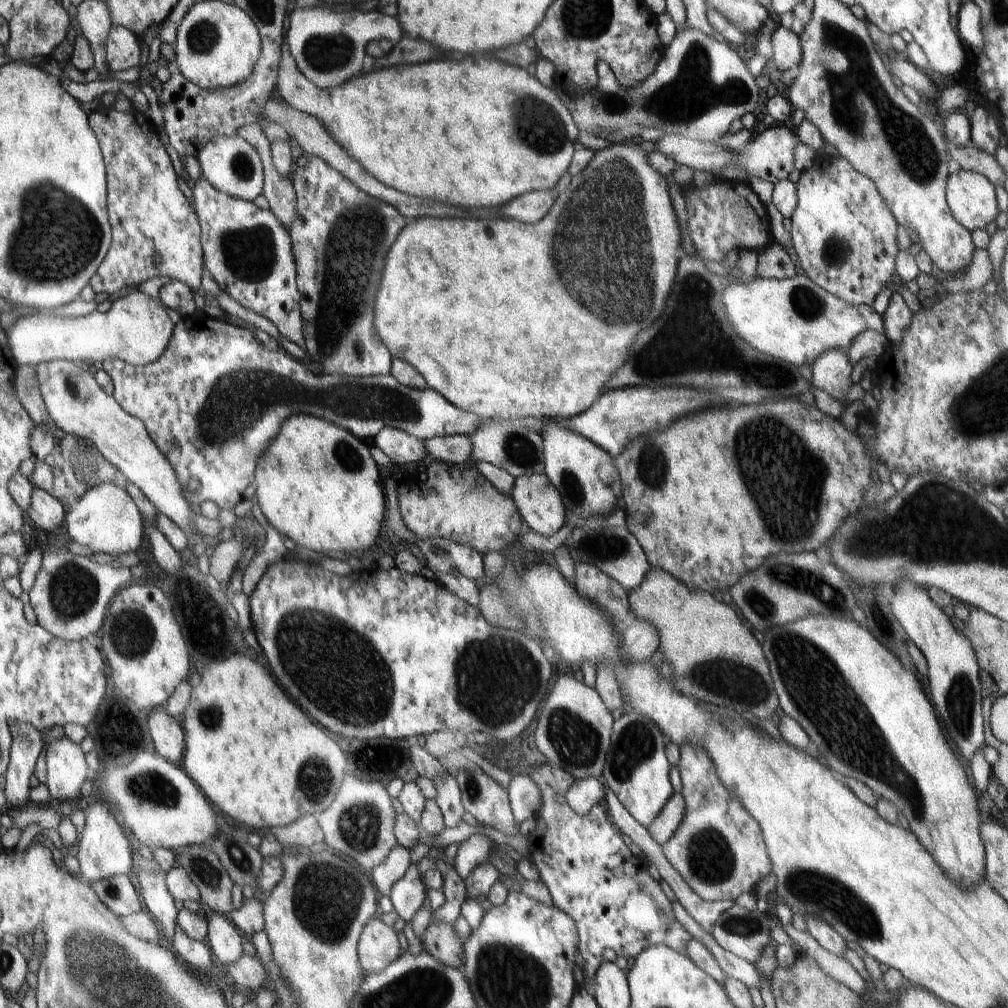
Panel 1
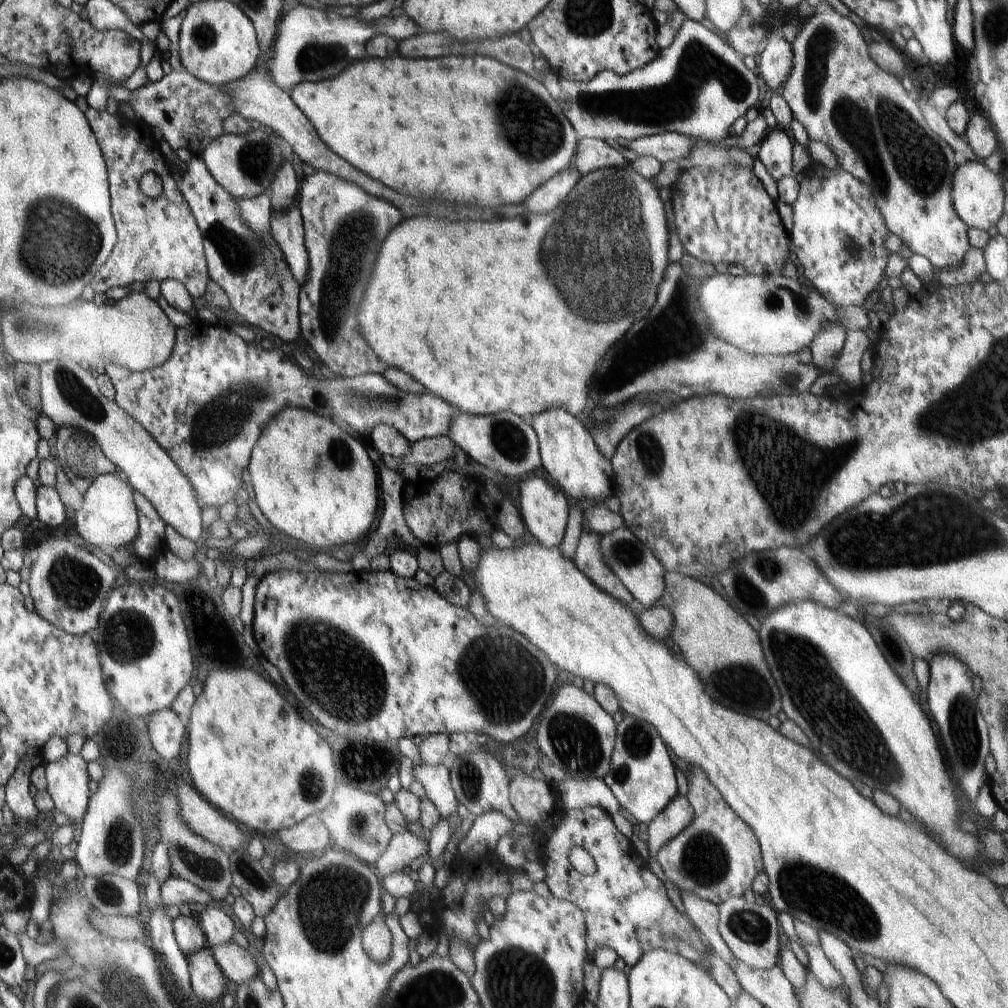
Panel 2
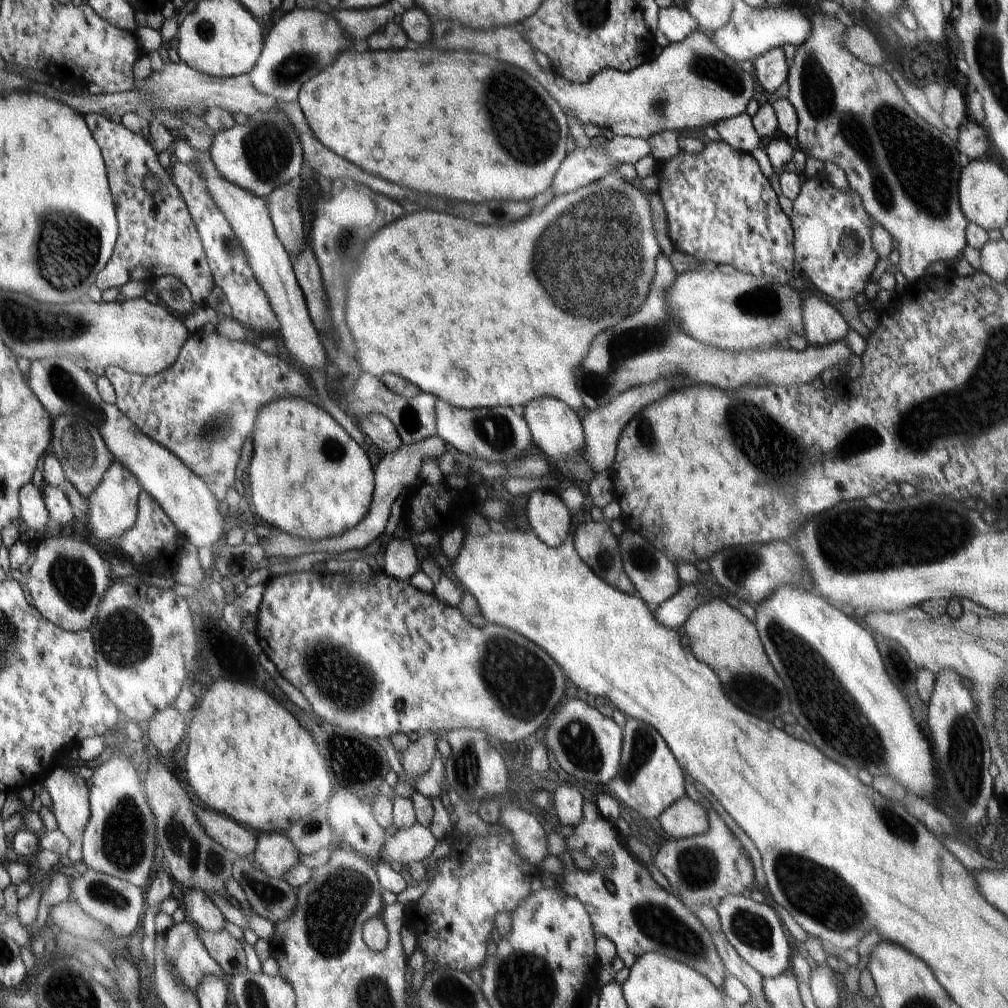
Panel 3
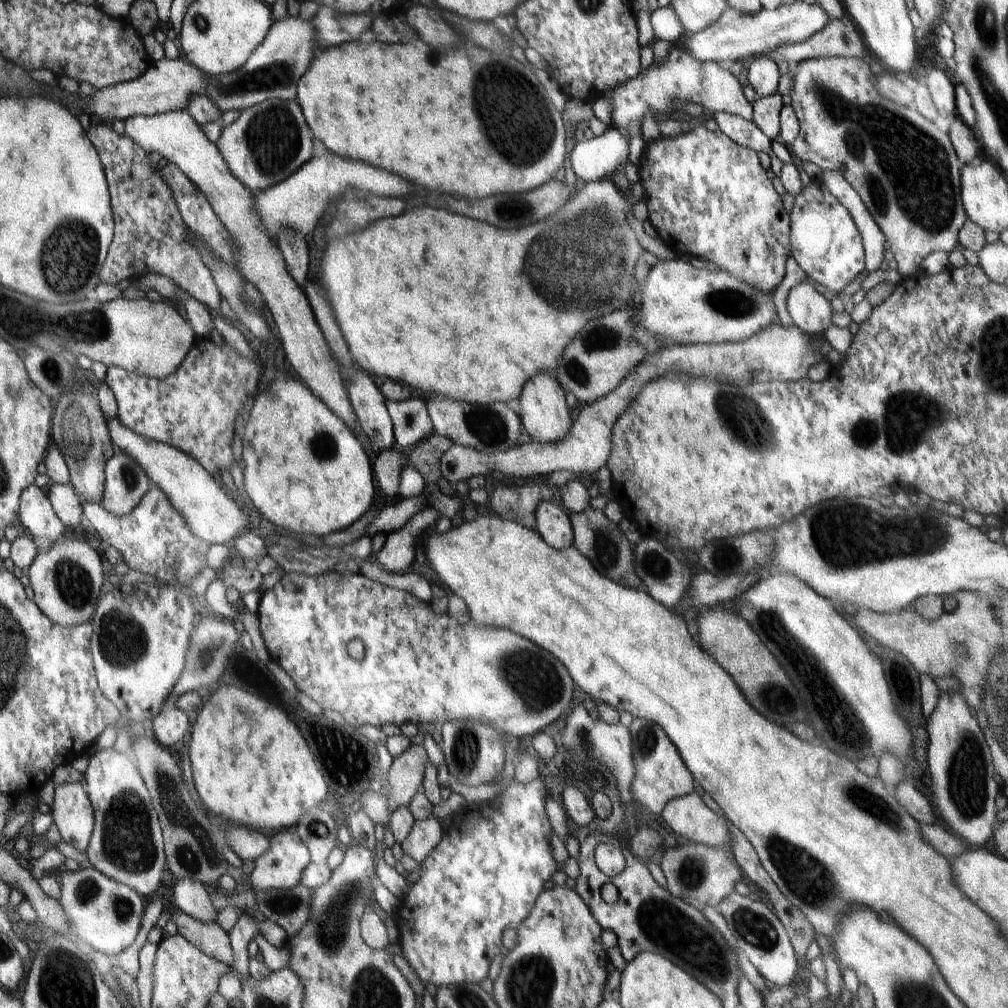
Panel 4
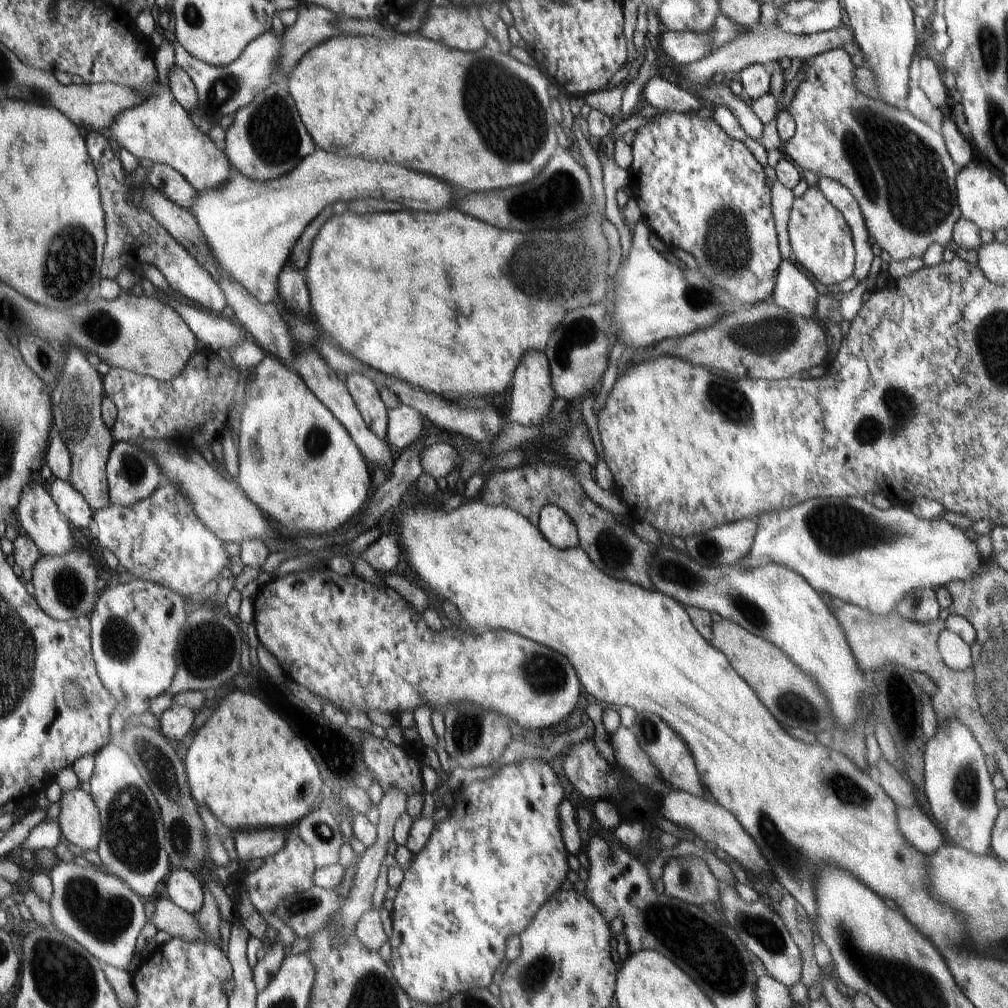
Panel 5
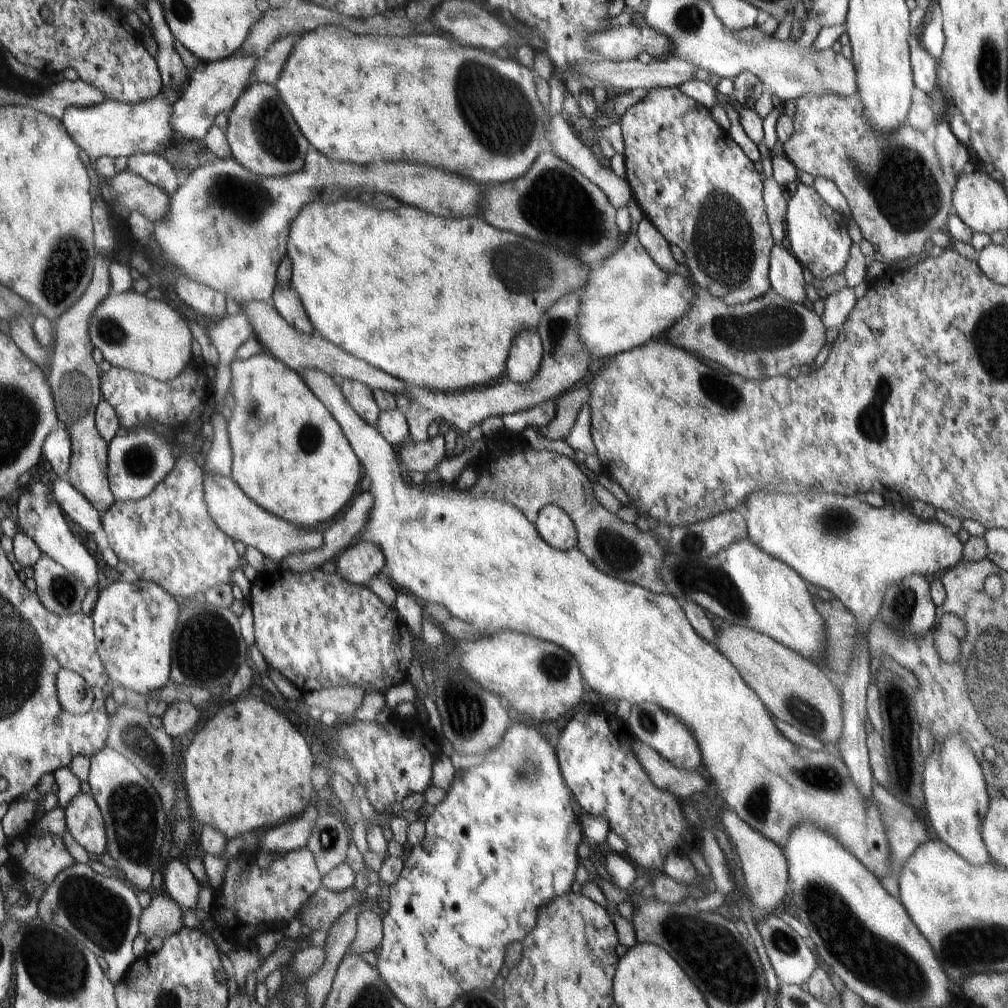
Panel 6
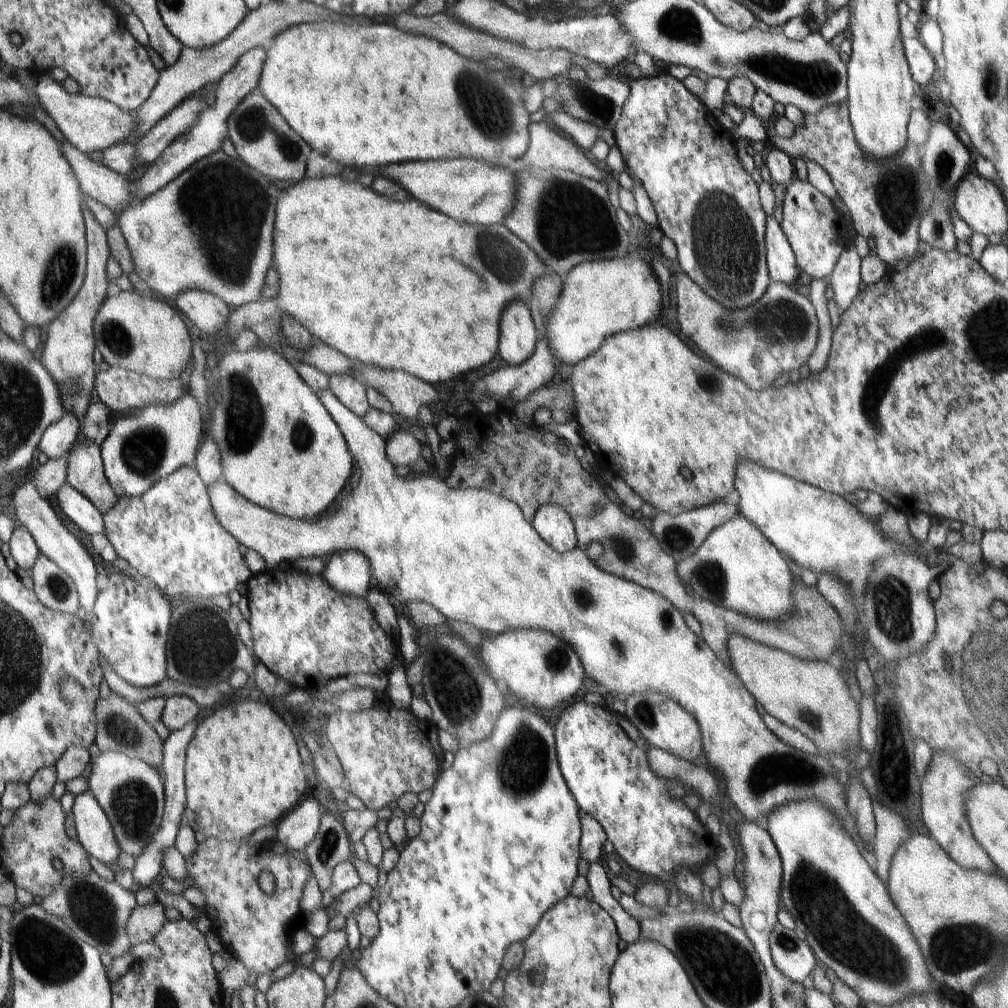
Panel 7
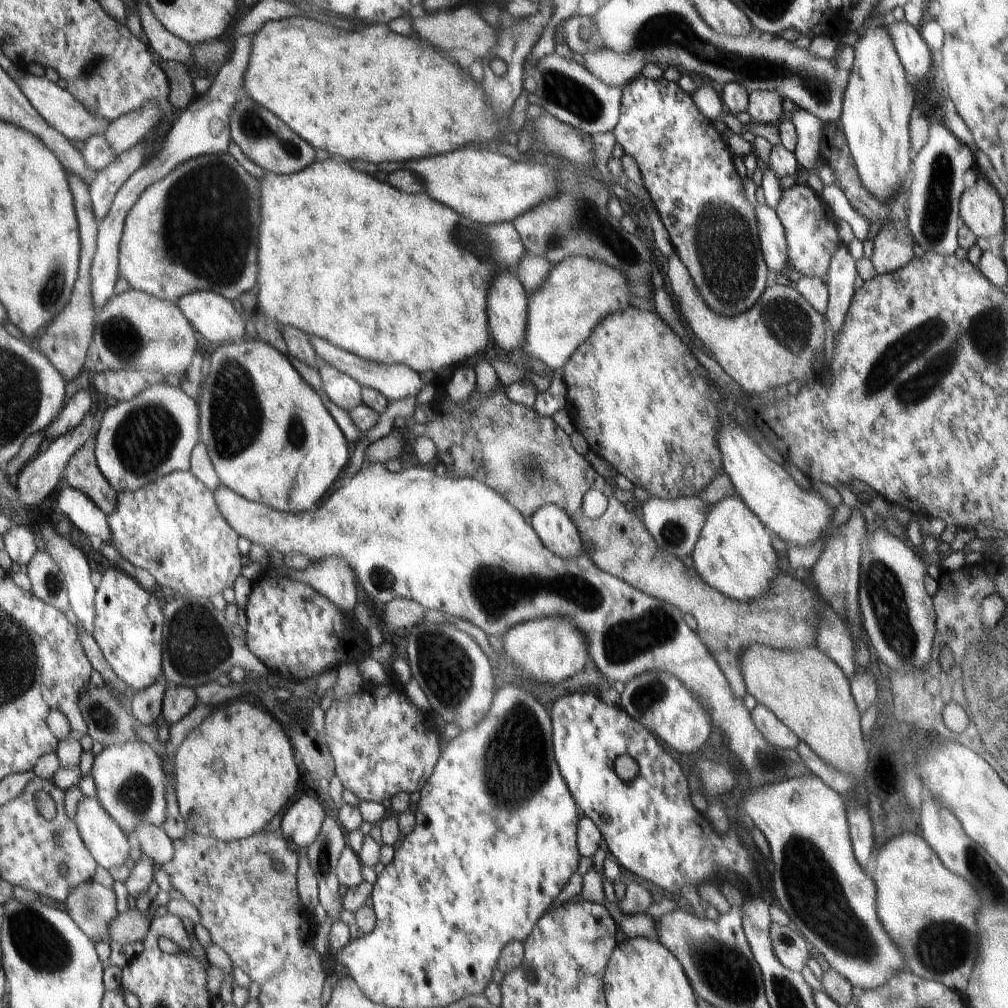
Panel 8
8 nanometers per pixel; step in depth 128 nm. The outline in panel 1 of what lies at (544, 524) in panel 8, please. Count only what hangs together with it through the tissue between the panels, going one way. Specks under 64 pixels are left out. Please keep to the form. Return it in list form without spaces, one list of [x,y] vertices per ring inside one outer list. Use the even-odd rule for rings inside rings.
[[[545,473],[516,477],[510,495],[525,527],[550,538],[564,526],[565,504]]]

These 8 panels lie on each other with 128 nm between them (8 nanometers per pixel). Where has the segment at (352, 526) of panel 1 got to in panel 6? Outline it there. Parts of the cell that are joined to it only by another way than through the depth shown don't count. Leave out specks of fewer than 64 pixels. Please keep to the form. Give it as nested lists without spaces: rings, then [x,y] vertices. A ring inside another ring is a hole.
[[[264,351],[248,360],[233,360],[232,416],[227,421],[232,448],[232,476],[240,490],[260,508],[298,526],[315,526],[334,518],[352,498],[363,478],[361,464],[342,428],[295,370]]]

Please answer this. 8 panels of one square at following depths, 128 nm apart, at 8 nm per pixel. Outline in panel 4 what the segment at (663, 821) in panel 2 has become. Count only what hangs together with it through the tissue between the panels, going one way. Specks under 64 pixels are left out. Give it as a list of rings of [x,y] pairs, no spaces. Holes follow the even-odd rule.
[[[695,792],[670,800],[661,815],[676,834],[688,838],[692,844],[732,847],[732,834],[730,834],[730,826],[726,822],[727,818],[722,818],[713,812]]]

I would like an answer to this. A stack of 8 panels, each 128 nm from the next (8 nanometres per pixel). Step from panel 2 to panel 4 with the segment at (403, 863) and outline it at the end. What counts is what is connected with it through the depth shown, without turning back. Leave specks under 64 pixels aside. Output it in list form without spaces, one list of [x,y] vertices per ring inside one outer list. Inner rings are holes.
[[[435,816],[428,820],[415,820],[408,836],[399,843],[402,851],[419,862],[423,861],[440,844],[445,829],[440,824]]]

